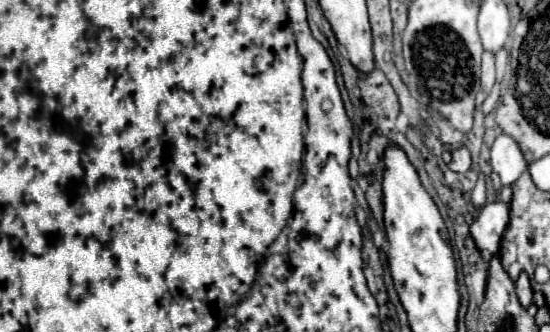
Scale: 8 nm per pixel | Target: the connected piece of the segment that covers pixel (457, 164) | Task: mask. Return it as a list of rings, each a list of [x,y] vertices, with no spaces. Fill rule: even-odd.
[[[465,147],[453,151],[453,161],[449,163],[449,169],[455,173],[465,173],[469,167],[471,167],[471,153]]]

